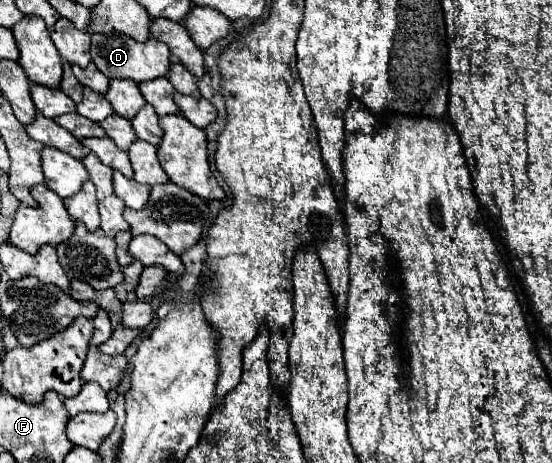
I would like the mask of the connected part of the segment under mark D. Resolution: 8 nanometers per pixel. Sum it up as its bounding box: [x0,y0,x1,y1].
[92,32,170,82]

